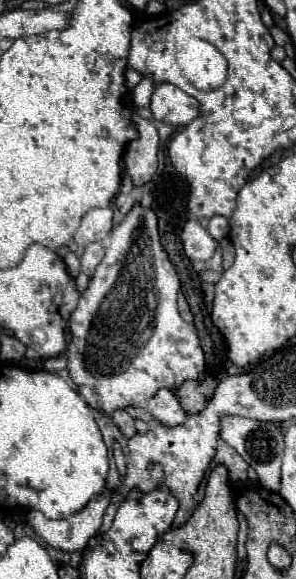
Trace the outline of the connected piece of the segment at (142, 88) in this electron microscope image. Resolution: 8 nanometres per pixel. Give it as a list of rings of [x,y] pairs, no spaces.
[[[143,75],[141,83],[133,89],[133,95],[131,95],[131,97],[133,97],[133,103],[135,103],[137,107],[149,107],[149,103],[151,103],[151,95],[153,95],[153,89],[155,89],[153,79]]]

